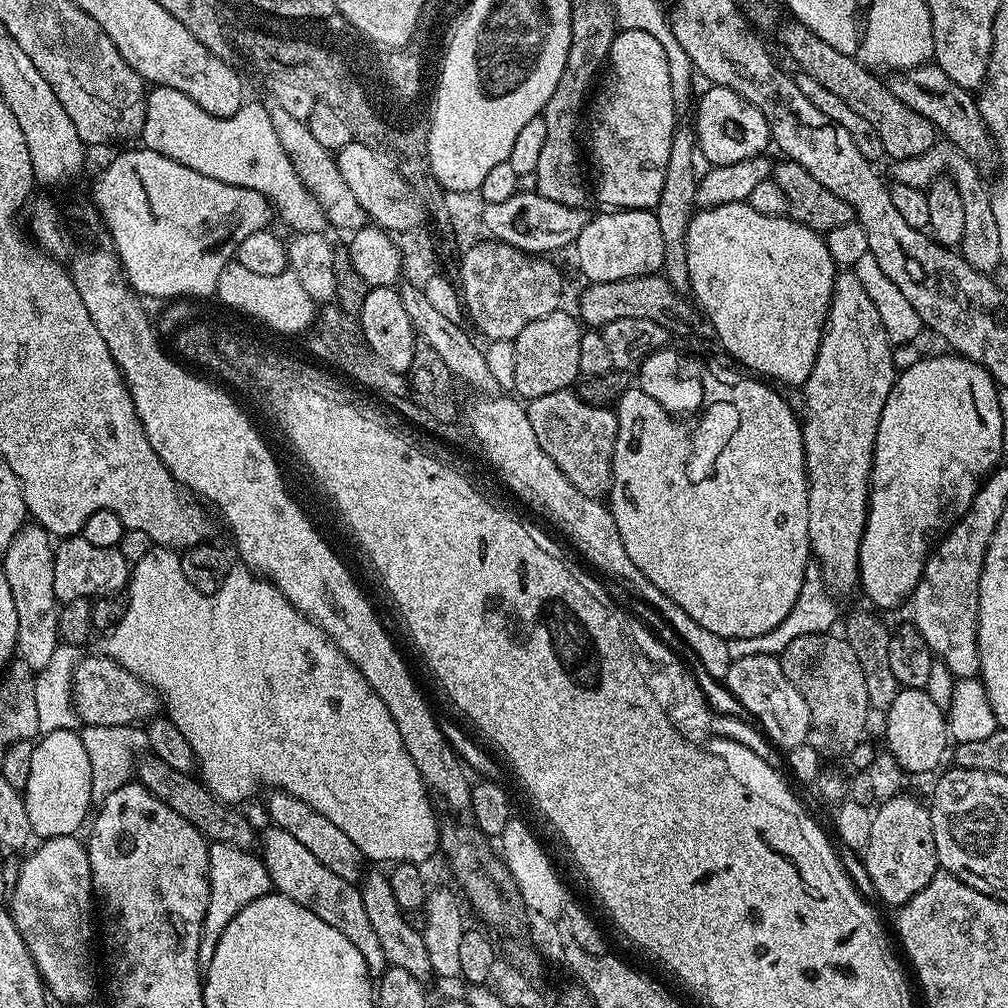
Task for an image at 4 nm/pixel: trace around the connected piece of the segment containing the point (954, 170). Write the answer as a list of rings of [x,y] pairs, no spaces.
[[[943,138],[937,139],[935,144],[926,150],[926,154],[918,154],[914,158],[902,158],[892,160],[892,180],[897,184],[914,186],[915,188],[927,189],[932,181],[939,176],[951,176],[952,181],[958,186],[958,194],[962,194],[962,206],[966,206],[966,218],[968,219],[968,231],[965,232],[962,242],[958,246],[958,251],[963,256],[964,261],[974,270],[985,274],[995,273],[995,268],[1002,264],[1000,251],[998,250],[998,225],[994,222],[994,210],[992,209],[992,197],[989,189],[984,189],[984,184],[980,181],[981,169],[967,160],[953,144]]]

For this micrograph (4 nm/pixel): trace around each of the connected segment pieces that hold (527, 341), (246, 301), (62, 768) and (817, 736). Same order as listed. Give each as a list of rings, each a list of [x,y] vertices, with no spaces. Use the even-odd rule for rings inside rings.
[[[565,310],[546,314],[538,322],[530,322],[522,334],[515,338],[514,392],[525,401],[542,398],[542,394],[554,394],[563,388],[571,389],[580,376],[578,366],[578,342],[582,324],[575,315]]]
[[[235,260],[228,263],[219,274],[216,296],[226,307],[261,320],[265,324],[265,329],[276,334],[307,333],[318,311],[317,305],[306,294],[306,290],[302,290],[302,282],[298,282],[298,278],[291,270],[286,270],[283,274],[260,275],[246,270]],[[231,272],[237,272],[240,276],[231,276]]]
[[[79,731],[45,732],[34,745],[30,778],[22,791],[32,835],[44,840],[76,836],[79,828],[83,829],[89,819],[88,808],[93,807],[90,794],[90,754],[86,754],[86,746],[82,746]]]
[[[819,632],[818,634],[802,634],[802,638],[794,638],[790,646],[786,646],[778,654],[782,674],[786,674],[788,681],[806,698],[806,706],[810,710],[810,730],[806,741],[814,750],[818,750],[821,757],[842,756],[847,757],[855,747],[865,739],[864,731],[868,728],[868,712],[870,705],[866,694],[866,678],[862,674],[862,666],[858,662],[858,654],[850,650],[848,641],[843,635],[832,632]]]

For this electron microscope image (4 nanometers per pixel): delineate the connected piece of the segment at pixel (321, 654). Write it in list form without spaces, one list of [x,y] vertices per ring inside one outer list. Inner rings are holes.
[[[154,546],[150,554],[144,555],[137,564],[131,565],[126,592],[124,616],[116,623],[116,627],[107,633],[107,655],[160,695],[160,703],[167,719],[180,731],[180,736],[190,742],[190,750],[196,755],[199,779],[219,800],[240,806],[243,805],[243,800],[251,798],[252,784],[269,784],[269,789],[294,794],[294,798],[302,798],[306,806],[330,818],[330,822],[334,822],[334,826],[338,826],[338,830],[342,830],[342,834],[346,834],[346,838],[354,842],[365,861],[392,860],[391,862],[396,864],[424,866],[432,855],[437,855],[441,827],[436,824],[436,814],[428,801],[430,792],[420,779],[418,766],[414,766],[410,754],[406,754],[402,734],[398,734],[398,726],[394,726],[390,710],[386,710],[382,698],[378,698],[378,694],[364,680],[364,675],[340,653],[334,641],[328,639],[322,629],[309,622],[297,608],[290,606],[290,602],[270,580],[257,576],[249,568],[232,566],[226,574],[226,582],[222,582],[215,594],[203,596],[190,586],[190,582],[186,582],[179,555],[173,549]]]

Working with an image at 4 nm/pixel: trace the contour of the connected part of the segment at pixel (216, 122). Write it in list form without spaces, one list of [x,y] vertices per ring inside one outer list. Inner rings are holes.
[[[156,86],[146,96],[146,118],[139,139],[143,147],[174,158],[174,162],[182,162],[182,166],[190,166],[190,170],[198,170],[206,178],[258,190],[270,201],[278,220],[293,233],[321,231],[326,224],[324,212],[298,178],[286,150],[282,150],[267,107],[254,103],[241,104],[232,116],[215,116],[202,110],[182,90]]]

